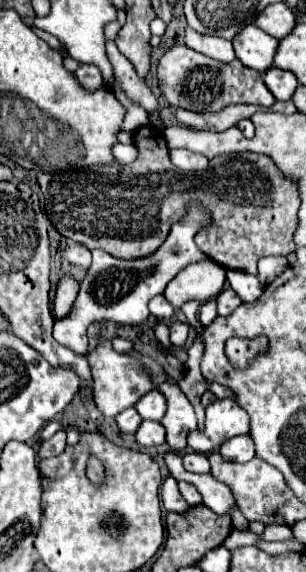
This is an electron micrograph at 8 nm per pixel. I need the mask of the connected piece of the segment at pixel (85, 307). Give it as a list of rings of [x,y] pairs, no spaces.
[[[189,203],[185,207],[185,217],[181,221],[177,221],[171,227],[169,237],[165,239],[165,243],[151,255],[145,259],[137,259],[137,261],[119,261],[115,257],[111,257],[109,253],[95,249],[93,253],[93,263],[89,273],[85,275],[81,289],[79,289],[79,297],[75,301],[73,311],[65,317],[55,321],[53,327],[53,337],[67,349],[87,355],[87,327],[89,323],[97,321],[97,319],[113,319],[125,325],[137,325],[143,323],[149,317],[149,309],[147,303],[165,291],[167,283],[187,265],[197,263],[207,259],[205,253],[201,249],[197,249],[195,245],[195,235],[197,231],[201,231],[203,227],[207,227],[207,223],[211,223],[211,213],[209,209],[205,209],[203,205],[197,203]]]

